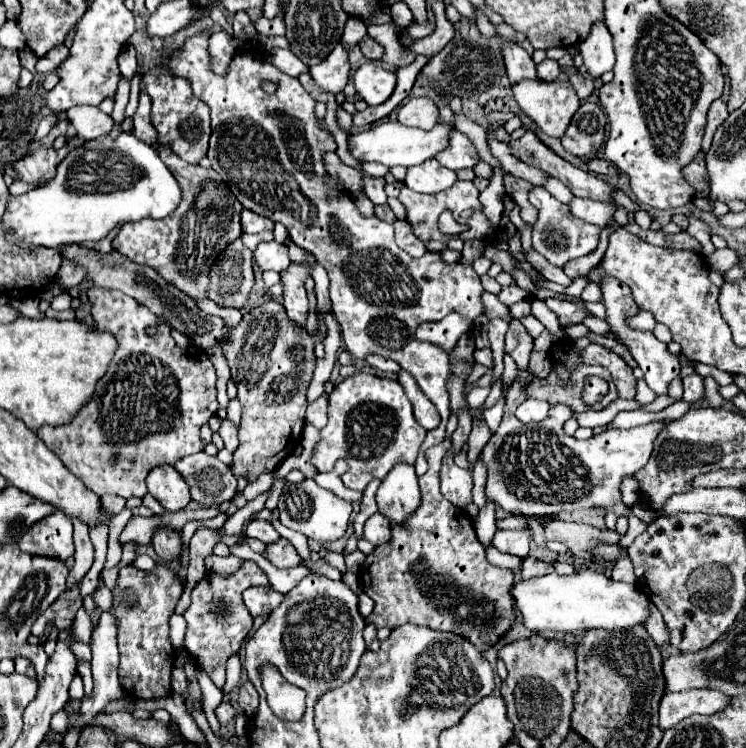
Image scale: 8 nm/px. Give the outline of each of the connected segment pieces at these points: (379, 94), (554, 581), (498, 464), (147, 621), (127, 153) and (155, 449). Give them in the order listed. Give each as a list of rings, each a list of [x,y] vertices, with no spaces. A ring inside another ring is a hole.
[[[366,62],[356,70],[354,86],[366,104],[378,106],[392,96],[396,88],[396,74],[376,62]]]
[[[582,568],[568,576],[552,572],[542,578],[518,582],[510,590],[510,594],[514,598],[514,608],[524,618],[524,626],[536,632],[578,632],[590,628],[618,630],[644,626],[650,616],[650,600],[638,586],[614,582],[606,574],[588,568]]]
[[[566,404],[550,406],[550,414],[542,424],[522,424],[514,414],[504,414],[498,432],[488,440],[486,448],[482,450],[482,460],[488,466],[488,482],[486,482],[486,494],[500,504],[504,510],[520,510],[526,516],[548,516],[558,512],[572,512],[592,506],[602,506],[618,516],[626,516],[628,508],[622,504],[620,496],[620,480],[628,474],[636,474],[640,468],[646,466],[654,440],[658,438],[658,432],[666,426],[666,422],[650,422],[644,426],[620,430],[612,428],[600,434],[594,434],[588,440],[576,440],[574,436],[564,434],[562,426],[570,418],[570,408]]]
[[[132,564],[118,570],[118,586],[112,590],[110,614],[118,626],[120,666],[118,678],[122,688],[142,700],[156,700],[170,696],[170,674],[176,650],[170,642],[170,616],[180,600],[182,584],[174,572],[160,564],[152,572],[142,572]]]
[[[120,132],[116,140],[106,134],[72,150],[48,186],[8,198],[4,212],[6,240],[26,250],[84,240],[98,242],[118,222],[136,222],[146,216],[164,218],[174,212],[178,202],[180,186],[154,148],[130,132]]]
[[[92,288],[88,292],[88,300],[92,302],[92,318],[96,320],[98,330],[106,330],[116,336],[118,352],[106,372],[106,376],[98,382],[96,394],[92,400],[78,412],[78,416],[64,426],[42,426],[38,428],[38,438],[62,460],[62,464],[76,474],[90,490],[98,496],[116,494],[122,498],[142,498],[146,490],[146,476],[152,468],[164,464],[176,464],[182,456],[200,452],[200,428],[218,414],[216,400],[216,368],[210,358],[188,358],[186,350],[178,348],[170,336],[168,326],[156,324],[156,316],[142,308],[134,298],[108,290],[108,288]],[[156,326],[156,334],[150,336],[146,330]]]

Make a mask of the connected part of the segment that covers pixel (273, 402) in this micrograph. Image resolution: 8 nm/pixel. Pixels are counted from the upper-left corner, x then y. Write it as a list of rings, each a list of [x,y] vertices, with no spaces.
[[[278,302],[252,308],[230,330],[222,350],[242,404],[242,424],[238,430],[240,446],[234,452],[232,464],[236,478],[246,474],[248,482],[254,482],[262,472],[274,470],[300,446],[308,404],[306,390],[316,366],[314,346],[316,340],[290,322]]]

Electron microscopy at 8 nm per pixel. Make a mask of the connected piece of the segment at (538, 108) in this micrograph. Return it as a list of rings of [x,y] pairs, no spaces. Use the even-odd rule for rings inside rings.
[[[522,80],[520,84],[512,86],[514,98],[520,104],[522,112],[548,136],[562,138],[574,112],[580,108],[580,100],[570,82],[540,82],[540,80]]]

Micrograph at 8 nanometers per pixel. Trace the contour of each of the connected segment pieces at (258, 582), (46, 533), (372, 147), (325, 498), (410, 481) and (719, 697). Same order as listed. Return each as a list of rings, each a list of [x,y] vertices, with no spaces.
[[[246,560],[240,566],[240,570],[230,578],[206,574],[192,592],[192,604],[184,614],[186,624],[188,624],[184,646],[188,654],[192,656],[192,660],[206,670],[206,674],[214,680],[218,688],[224,686],[224,668],[226,668],[228,658],[232,654],[238,654],[238,650],[242,648],[254,624],[254,618],[250,616],[242,600],[242,592],[250,586],[268,586],[268,584],[270,582],[266,574],[254,562]]]
[[[54,512],[42,520],[38,520],[18,542],[22,552],[40,554],[50,558],[66,560],[74,554],[72,542],[72,520],[62,514]]]
[[[384,122],[376,128],[358,132],[350,136],[350,152],[356,160],[360,162],[380,162],[388,168],[392,166],[416,166],[422,164],[430,158],[436,158],[438,152],[448,148],[448,140],[450,140],[450,132],[454,126],[450,124],[436,124],[432,130],[420,130],[420,128],[410,128],[410,126],[402,126],[398,122]]]
[[[304,478],[298,484],[288,482],[284,486],[282,496],[278,500],[278,512],[280,512],[280,522],[286,528],[296,530],[296,532],[300,532],[306,538],[312,538],[316,542],[334,542],[346,534],[348,520],[352,514],[352,504],[338,498],[330,490],[320,488],[314,482],[314,478]]]
[[[396,464],[386,480],[378,486],[376,504],[378,512],[390,522],[404,524],[420,504],[418,476],[414,472],[414,466]]]
[[[718,690],[666,692],[660,702],[660,728],[668,730],[692,714],[716,714],[730,704],[730,696]]]

